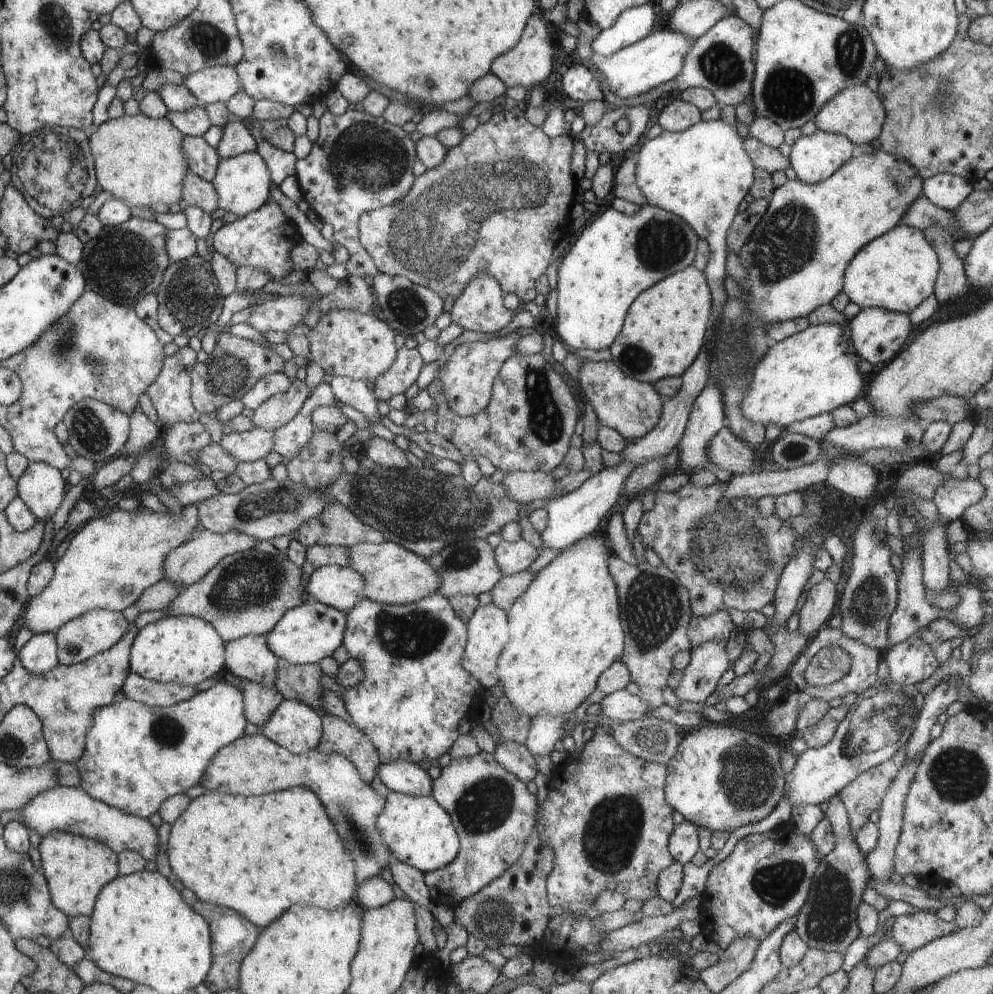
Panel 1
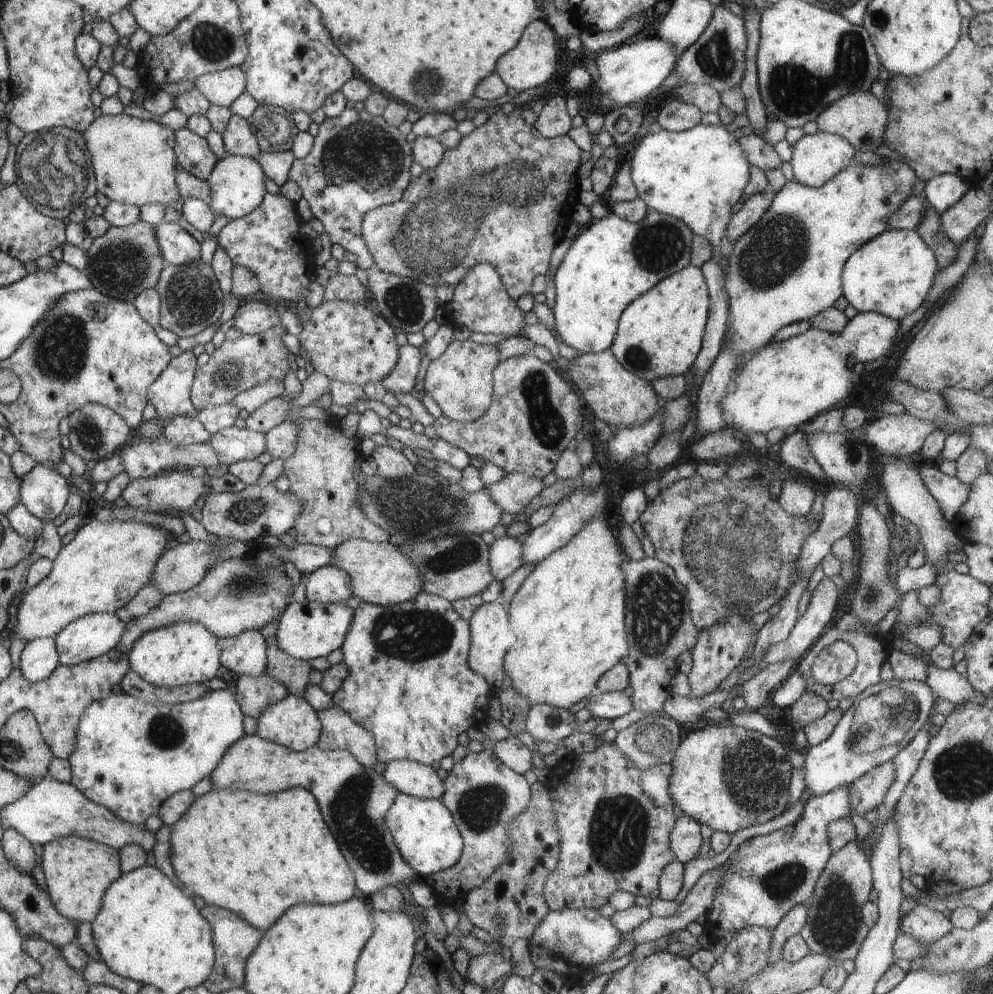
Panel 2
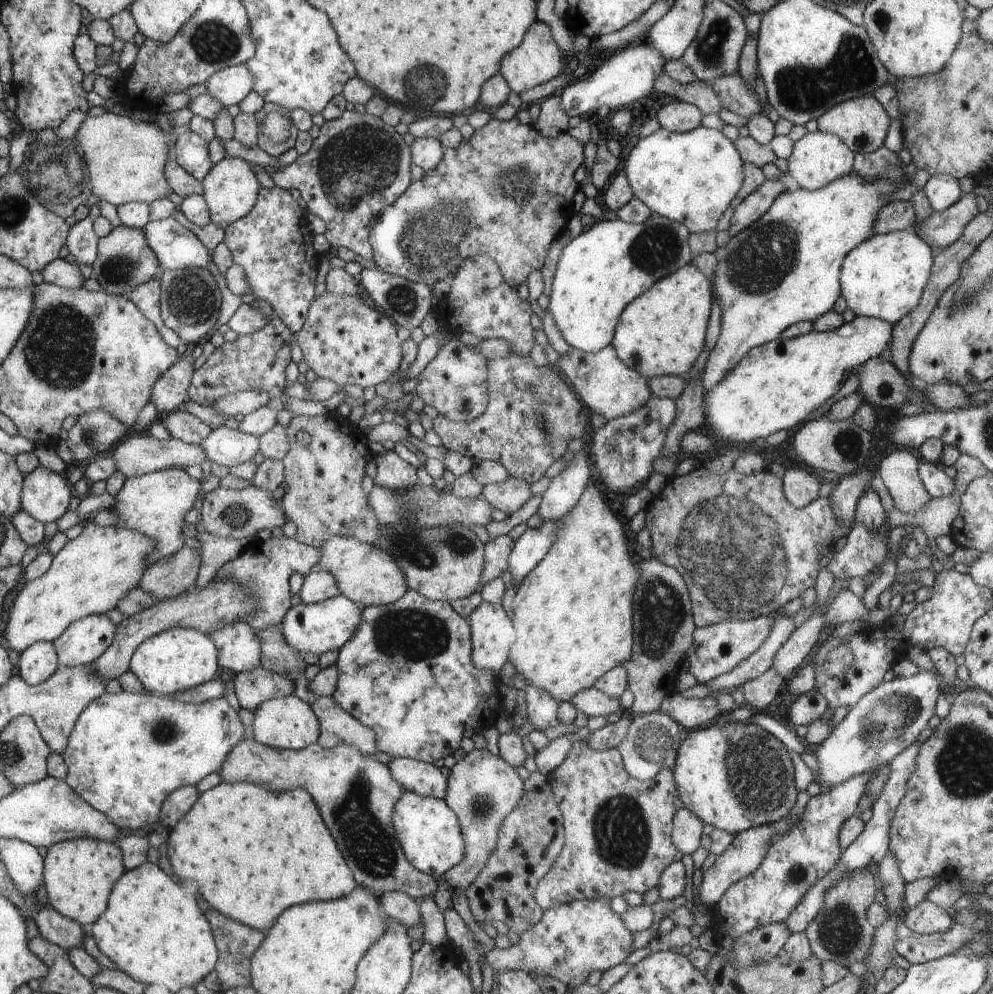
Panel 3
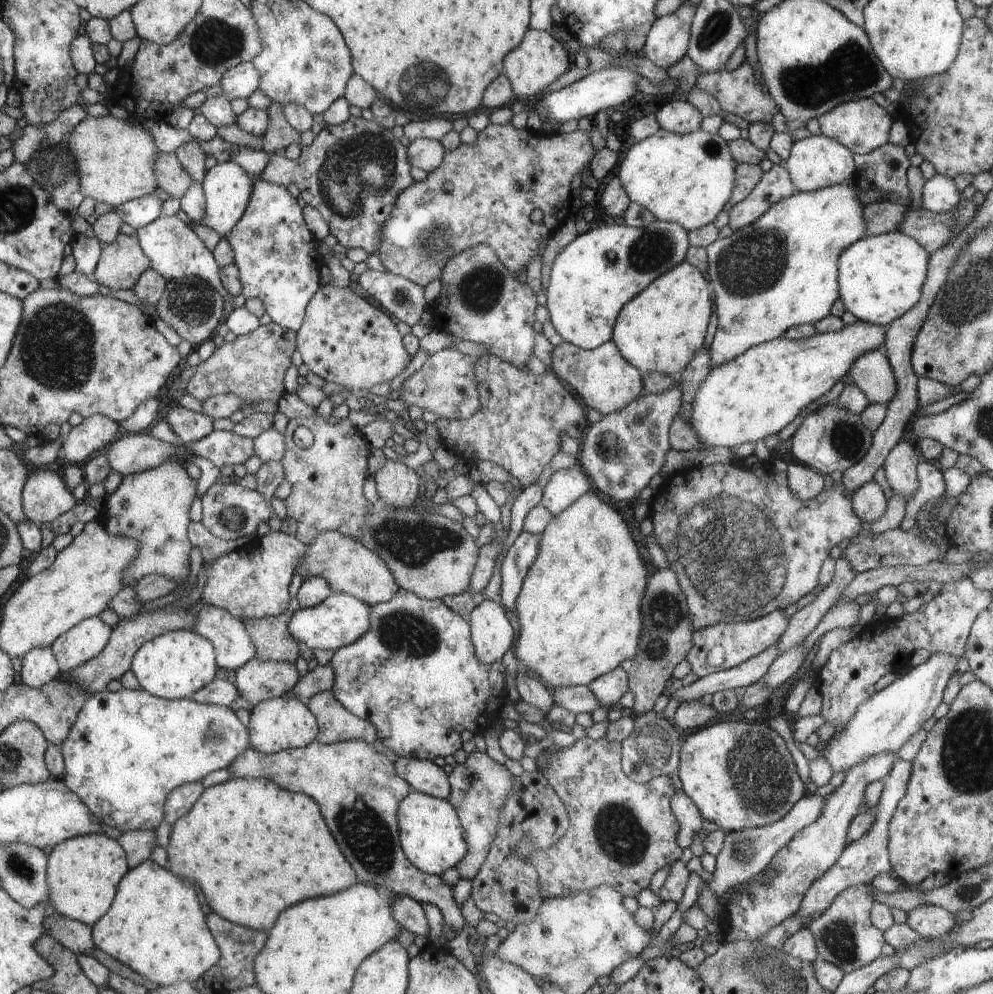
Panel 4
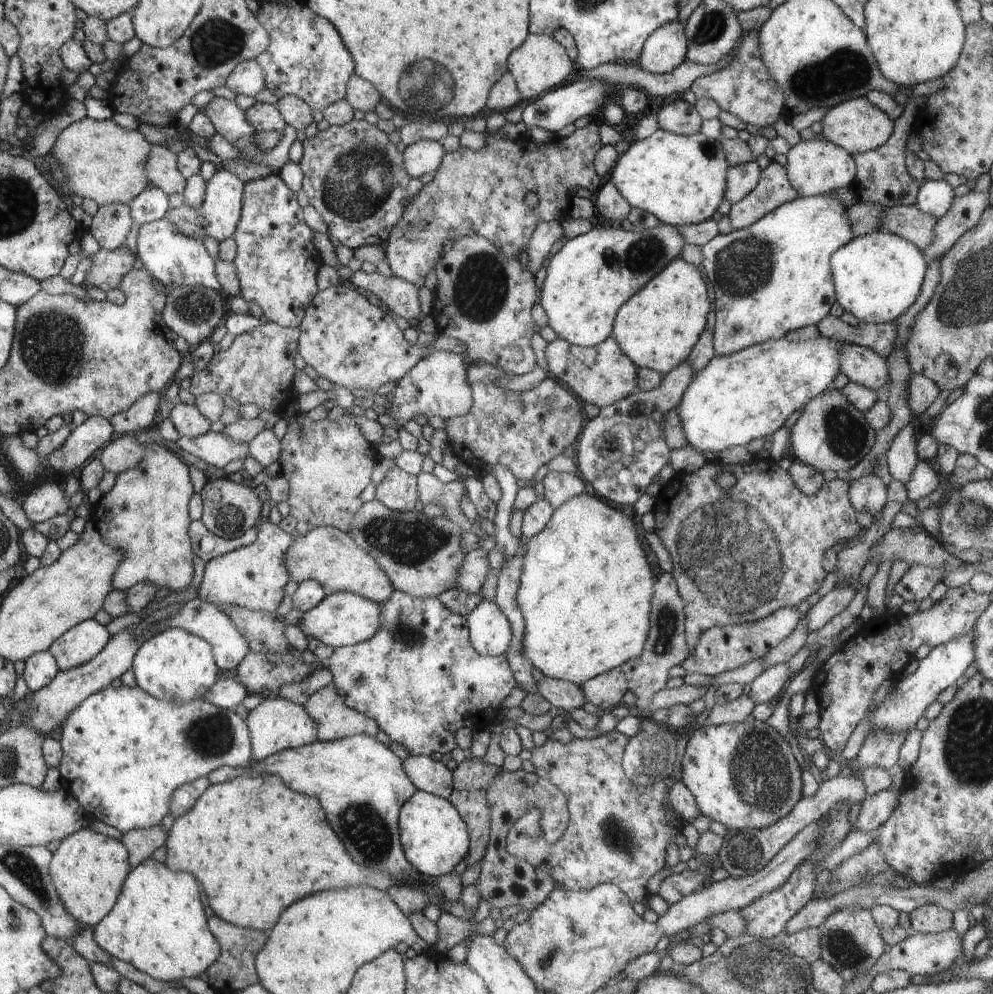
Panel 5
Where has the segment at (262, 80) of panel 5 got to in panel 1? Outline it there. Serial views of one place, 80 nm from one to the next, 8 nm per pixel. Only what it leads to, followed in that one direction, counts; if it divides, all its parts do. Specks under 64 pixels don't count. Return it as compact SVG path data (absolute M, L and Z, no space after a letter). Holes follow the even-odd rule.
M227 66L206 68L190 74L185 78L185 86L198 98L200 105L218 102L225 104L243 88L236 68Z

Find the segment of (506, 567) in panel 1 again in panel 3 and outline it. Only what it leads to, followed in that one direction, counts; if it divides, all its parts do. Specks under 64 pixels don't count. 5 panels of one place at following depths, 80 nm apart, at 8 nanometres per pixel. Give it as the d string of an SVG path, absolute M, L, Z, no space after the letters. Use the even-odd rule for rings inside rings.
M501 535L485 545L485 568L483 584L480 586L502 576L504 570L508 570L515 542L509 535Z

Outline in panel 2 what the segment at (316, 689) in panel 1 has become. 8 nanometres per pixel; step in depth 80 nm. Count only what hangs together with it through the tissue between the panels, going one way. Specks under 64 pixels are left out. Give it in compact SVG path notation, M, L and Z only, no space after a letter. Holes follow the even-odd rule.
M275 636L267 641L267 675L287 687L290 695L303 698L310 672L314 669L308 661L295 659L277 647Z

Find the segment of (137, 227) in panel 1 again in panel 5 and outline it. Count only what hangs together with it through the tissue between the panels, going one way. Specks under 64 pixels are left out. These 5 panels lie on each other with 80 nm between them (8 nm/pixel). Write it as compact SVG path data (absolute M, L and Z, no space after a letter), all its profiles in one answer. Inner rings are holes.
M124 245L116 250L101 248L91 257L91 267L84 281L107 292L112 288L120 288L124 278L136 270L134 262L138 256Z

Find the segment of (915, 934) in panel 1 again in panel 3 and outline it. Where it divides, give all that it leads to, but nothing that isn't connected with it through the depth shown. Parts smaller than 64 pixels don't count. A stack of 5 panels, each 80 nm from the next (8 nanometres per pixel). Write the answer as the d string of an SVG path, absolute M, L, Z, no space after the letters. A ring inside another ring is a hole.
M921 899L916 906L905 909L902 921L912 932L921 935L945 933L955 923L946 910L926 899Z

